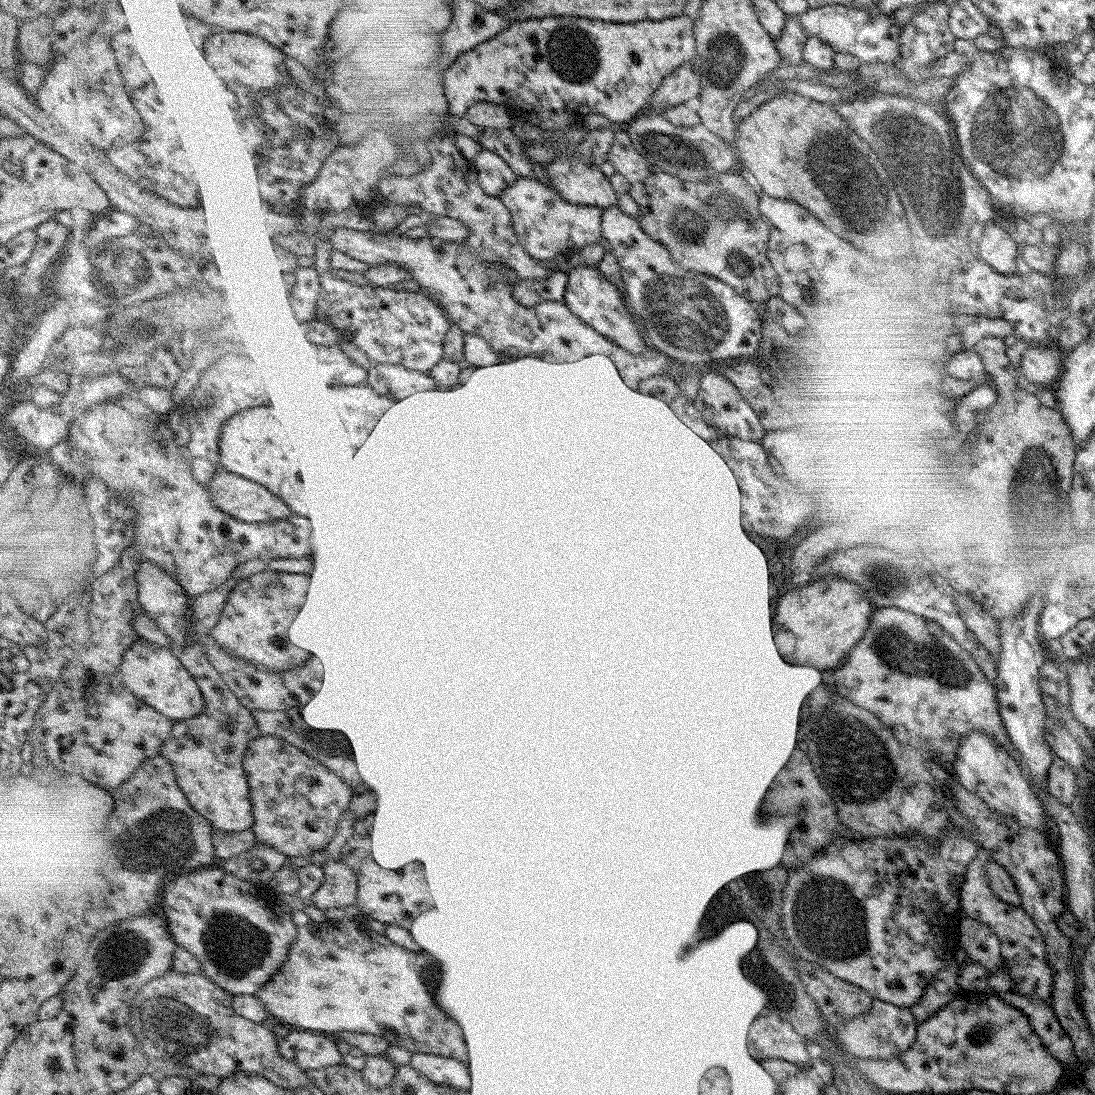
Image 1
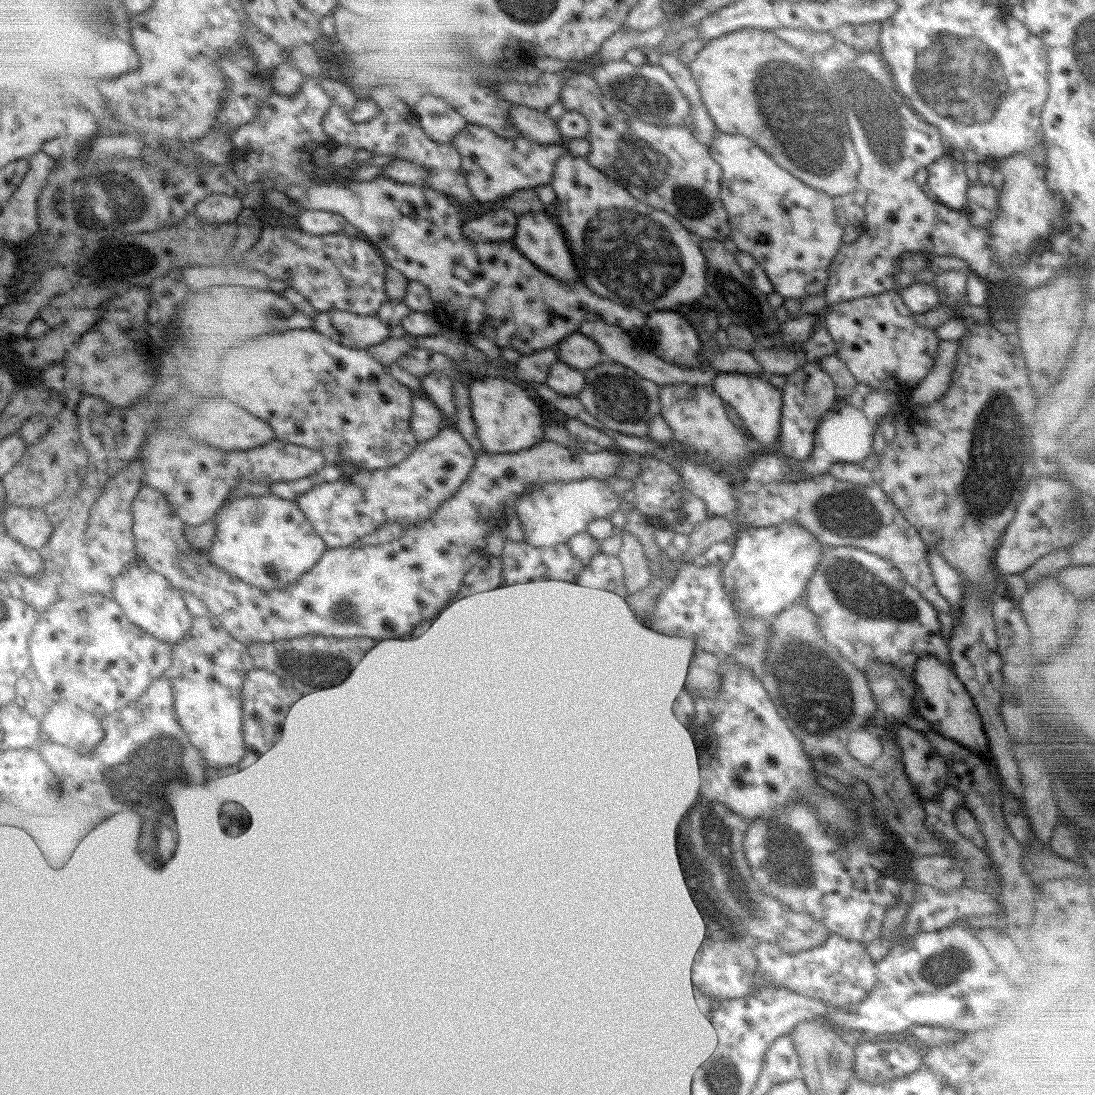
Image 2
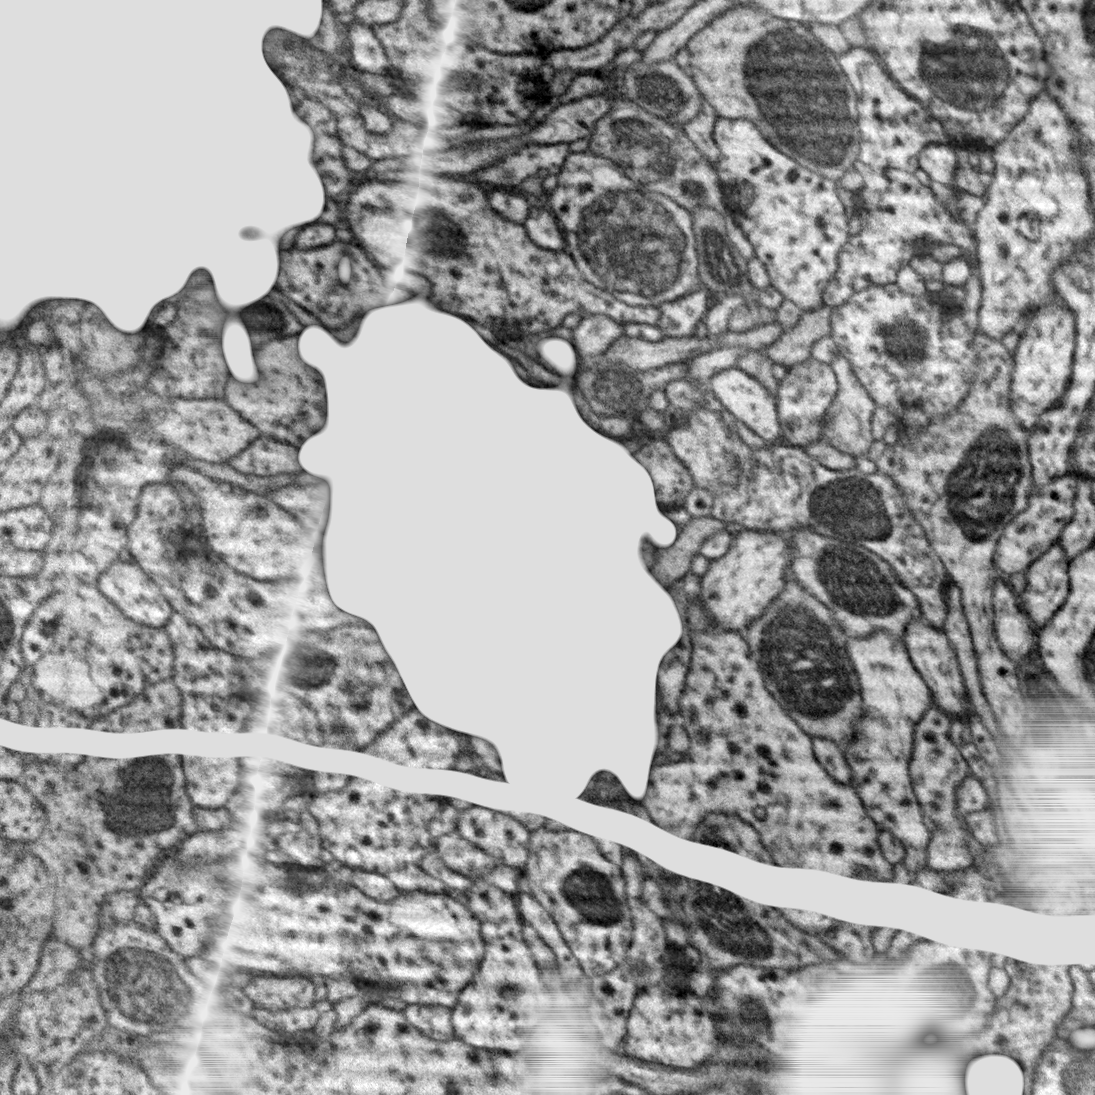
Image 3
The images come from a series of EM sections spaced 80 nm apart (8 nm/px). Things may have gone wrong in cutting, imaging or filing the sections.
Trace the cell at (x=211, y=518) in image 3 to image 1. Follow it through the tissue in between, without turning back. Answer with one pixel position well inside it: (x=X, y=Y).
(x=276, y=619)

